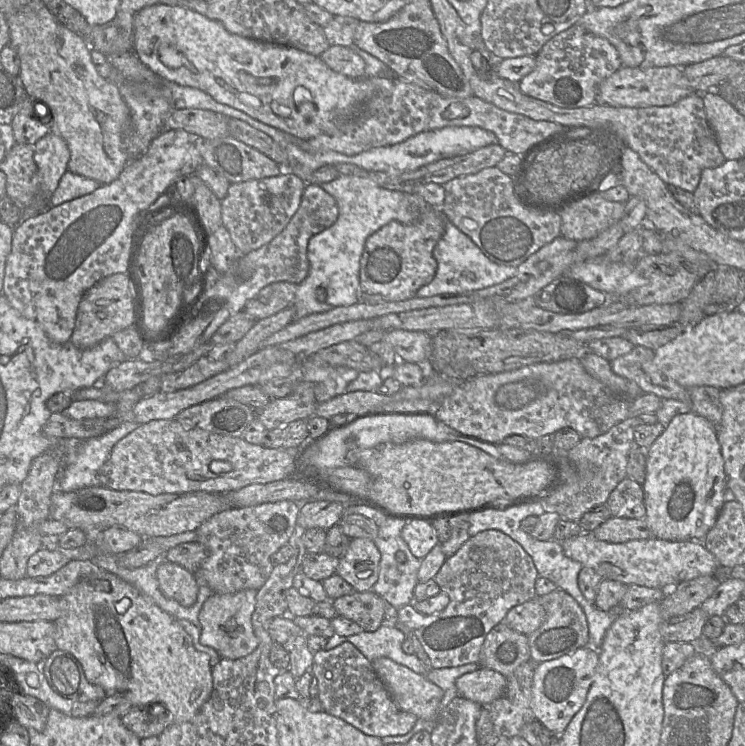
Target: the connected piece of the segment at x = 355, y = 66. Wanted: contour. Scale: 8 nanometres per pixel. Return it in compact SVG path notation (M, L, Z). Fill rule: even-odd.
M330 46L319 56L333 71L350 78L365 76L365 62L352 47Z

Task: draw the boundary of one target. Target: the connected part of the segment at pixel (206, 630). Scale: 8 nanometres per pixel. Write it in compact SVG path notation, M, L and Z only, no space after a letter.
M254 589L232 594L213 593L209 596L199 612L201 644L213 648L222 658L238 659L252 653L258 645L251 621L256 597L257 590Z

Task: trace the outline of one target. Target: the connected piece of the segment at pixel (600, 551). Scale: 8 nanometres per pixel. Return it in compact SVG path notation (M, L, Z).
M591 532L582 533L561 543L567 557L578 561L582 566L593 568L603 579L611 579L626 585L639 585L669 591L678 584L691 579L716 575L721 566L715 556L707 550L703 542L697 540L671 541L659 538L630 540L624 543L608 543L596 539Z

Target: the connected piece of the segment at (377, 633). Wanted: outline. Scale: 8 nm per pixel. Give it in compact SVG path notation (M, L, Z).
M382 623L373 632L362 631L350 636L339 636L336 633L328 638L324 650L330 650L344 642L353 644L370 662L380 657L387 657L404 665L417 674L427 673L419 658L408 655L402 650L405 635L398 628Z

